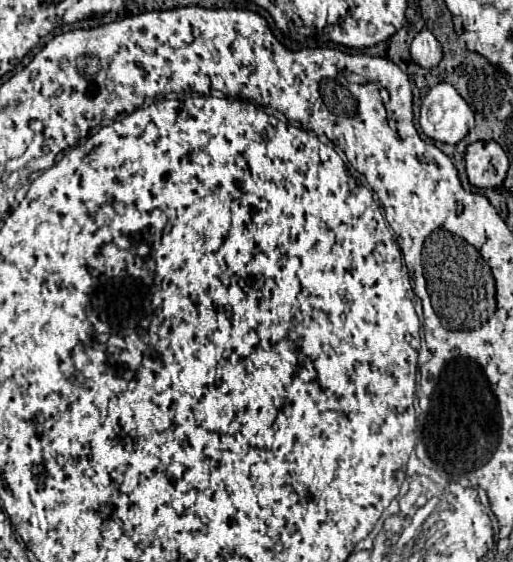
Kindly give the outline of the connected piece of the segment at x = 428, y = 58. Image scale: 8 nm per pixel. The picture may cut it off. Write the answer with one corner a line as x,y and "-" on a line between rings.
422,29
414,37
410,53
412,53
414,63
418,63
424,69
436,67
440,63
440,59
442,59
442,47
440,47
438,39
428,29

